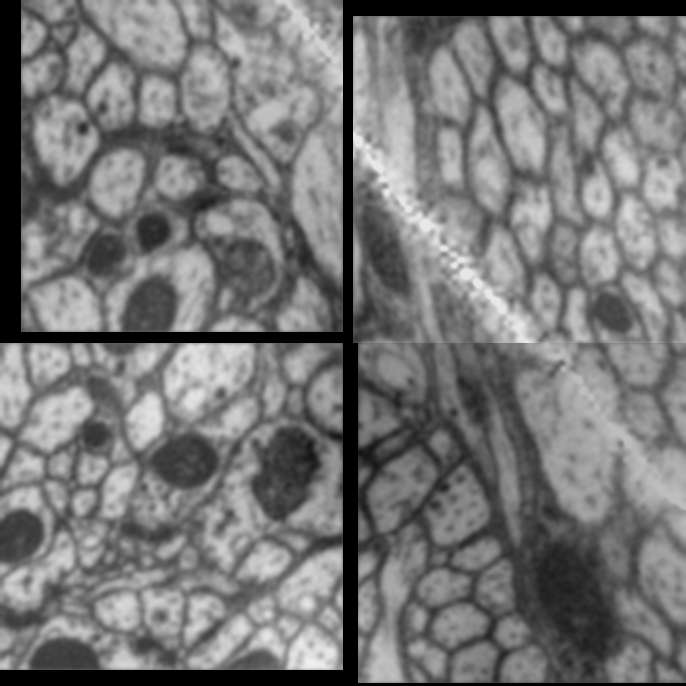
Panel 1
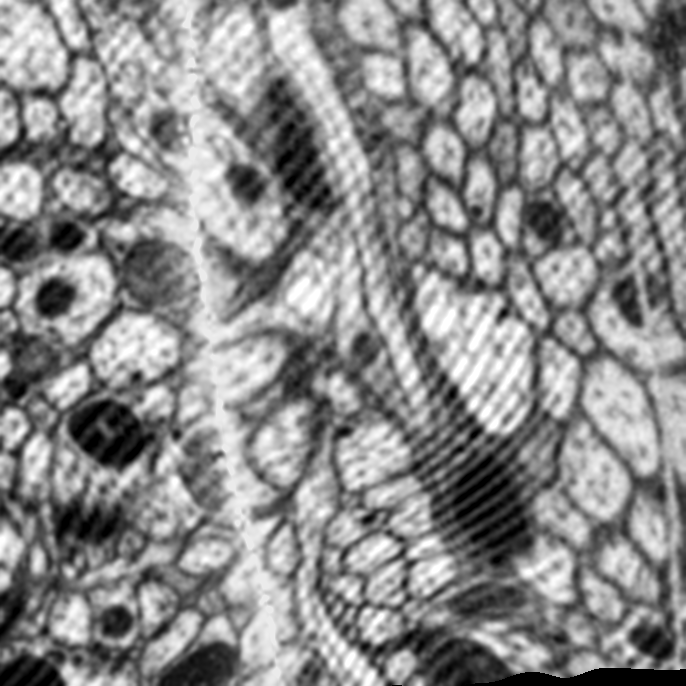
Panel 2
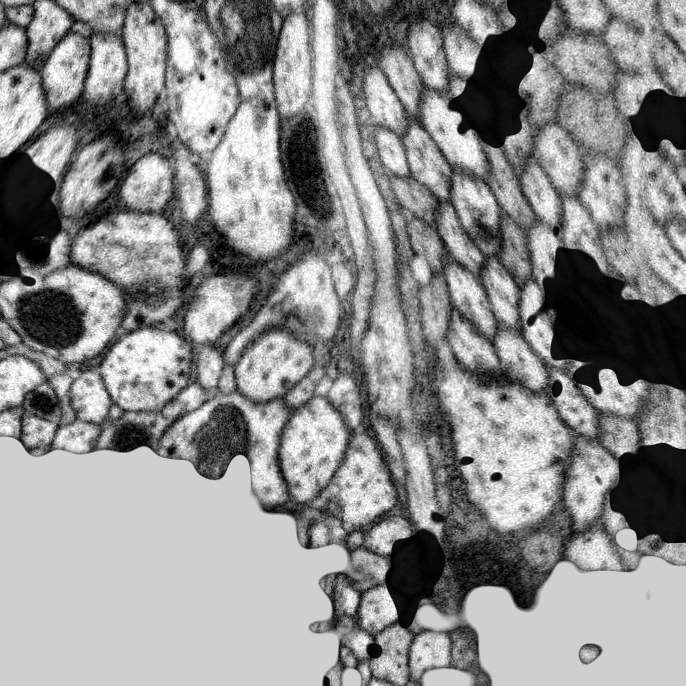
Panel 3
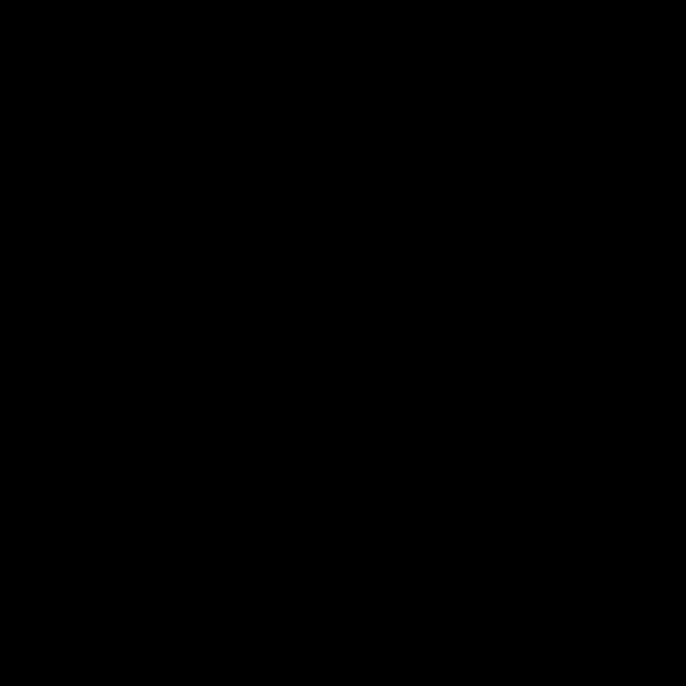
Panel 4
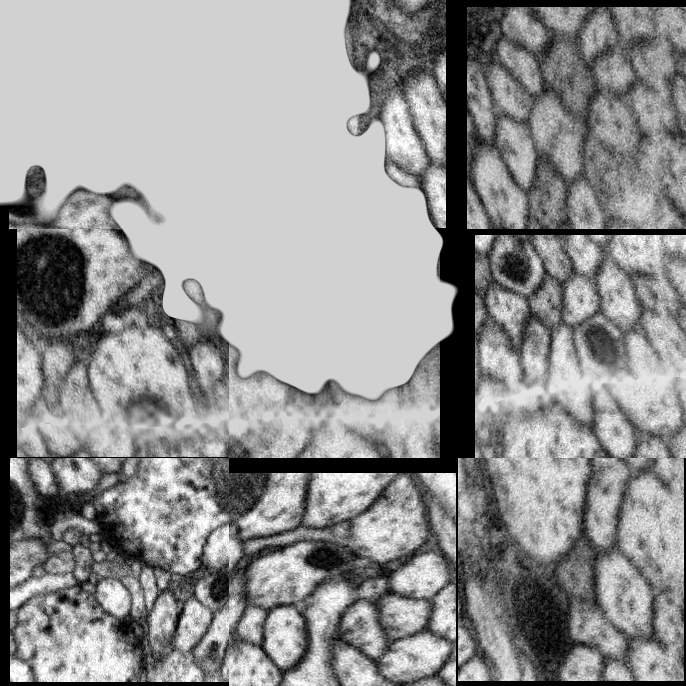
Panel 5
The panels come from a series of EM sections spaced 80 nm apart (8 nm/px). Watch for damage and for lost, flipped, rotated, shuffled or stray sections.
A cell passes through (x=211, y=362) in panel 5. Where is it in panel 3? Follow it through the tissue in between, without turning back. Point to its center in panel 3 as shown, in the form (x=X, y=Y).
(x=210, y=365)

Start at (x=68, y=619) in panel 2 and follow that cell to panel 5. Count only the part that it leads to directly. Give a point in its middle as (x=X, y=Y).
(x=113, y=597)

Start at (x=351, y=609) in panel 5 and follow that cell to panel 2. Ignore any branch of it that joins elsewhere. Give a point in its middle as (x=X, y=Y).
(x=331, y=557)

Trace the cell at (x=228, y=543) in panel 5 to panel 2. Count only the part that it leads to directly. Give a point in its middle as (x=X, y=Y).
(x=204, y=557)

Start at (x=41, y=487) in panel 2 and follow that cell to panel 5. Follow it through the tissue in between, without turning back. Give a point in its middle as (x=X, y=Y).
(x=112, y=451)

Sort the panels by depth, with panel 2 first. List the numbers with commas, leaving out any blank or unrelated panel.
2, 1, 3, 5

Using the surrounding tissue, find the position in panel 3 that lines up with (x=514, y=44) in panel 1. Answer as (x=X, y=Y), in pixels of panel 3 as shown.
(x=427, y=47)

